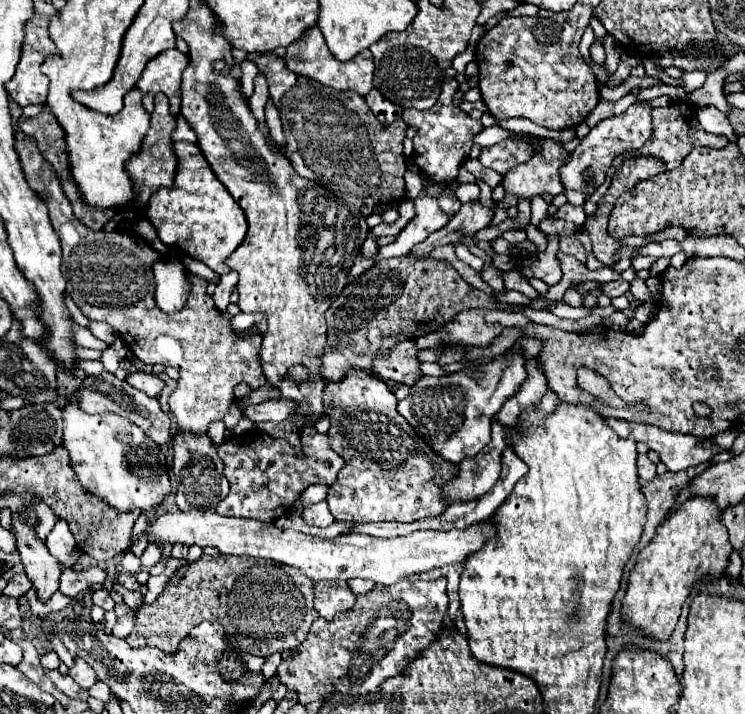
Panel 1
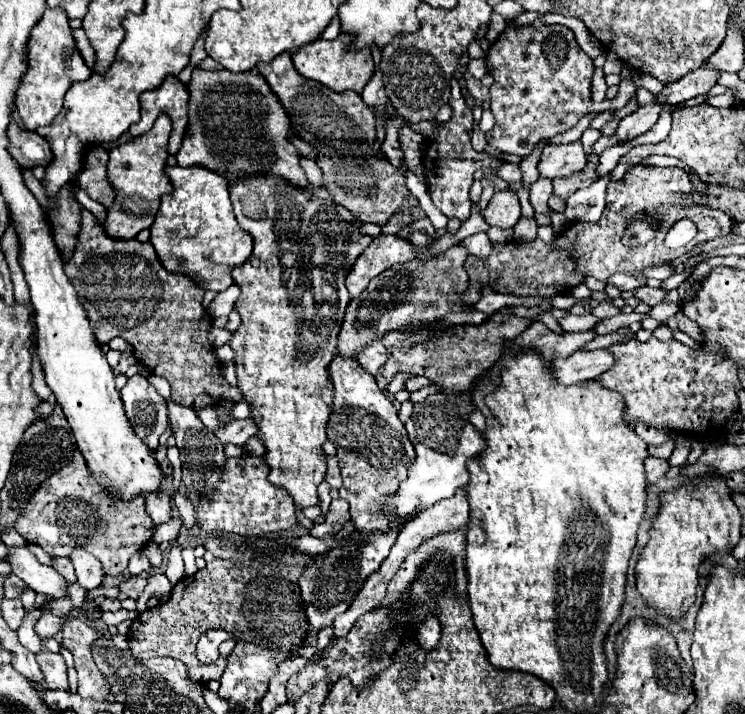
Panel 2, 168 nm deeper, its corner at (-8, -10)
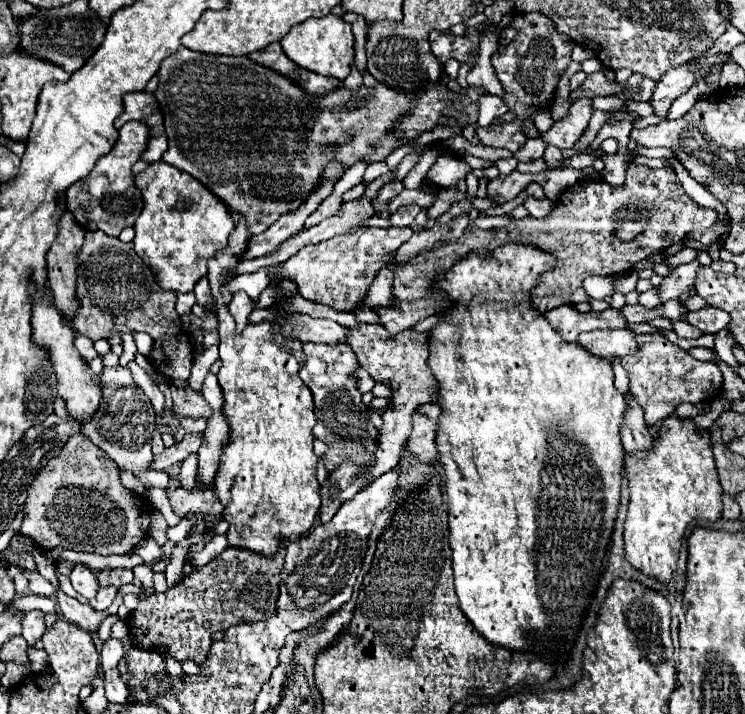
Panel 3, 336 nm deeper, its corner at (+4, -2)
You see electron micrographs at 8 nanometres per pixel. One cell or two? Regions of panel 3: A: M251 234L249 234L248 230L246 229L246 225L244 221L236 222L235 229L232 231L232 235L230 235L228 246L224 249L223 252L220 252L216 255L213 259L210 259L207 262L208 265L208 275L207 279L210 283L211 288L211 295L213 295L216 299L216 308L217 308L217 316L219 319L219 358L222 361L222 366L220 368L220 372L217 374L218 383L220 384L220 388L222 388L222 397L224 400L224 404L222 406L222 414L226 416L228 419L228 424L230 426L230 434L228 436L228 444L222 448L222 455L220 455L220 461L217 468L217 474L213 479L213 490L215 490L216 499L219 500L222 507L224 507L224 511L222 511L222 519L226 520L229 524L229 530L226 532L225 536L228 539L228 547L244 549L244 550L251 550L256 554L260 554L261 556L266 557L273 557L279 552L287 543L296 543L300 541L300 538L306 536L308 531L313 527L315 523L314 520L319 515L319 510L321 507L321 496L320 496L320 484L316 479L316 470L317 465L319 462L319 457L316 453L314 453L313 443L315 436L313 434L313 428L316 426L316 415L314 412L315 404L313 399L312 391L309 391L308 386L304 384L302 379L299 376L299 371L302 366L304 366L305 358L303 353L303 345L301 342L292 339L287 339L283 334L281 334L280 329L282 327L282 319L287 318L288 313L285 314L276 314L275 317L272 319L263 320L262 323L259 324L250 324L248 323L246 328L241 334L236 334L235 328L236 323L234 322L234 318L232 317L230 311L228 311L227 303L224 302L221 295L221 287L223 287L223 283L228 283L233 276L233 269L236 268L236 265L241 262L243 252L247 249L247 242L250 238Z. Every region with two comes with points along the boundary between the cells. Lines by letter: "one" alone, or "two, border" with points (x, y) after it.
A: one

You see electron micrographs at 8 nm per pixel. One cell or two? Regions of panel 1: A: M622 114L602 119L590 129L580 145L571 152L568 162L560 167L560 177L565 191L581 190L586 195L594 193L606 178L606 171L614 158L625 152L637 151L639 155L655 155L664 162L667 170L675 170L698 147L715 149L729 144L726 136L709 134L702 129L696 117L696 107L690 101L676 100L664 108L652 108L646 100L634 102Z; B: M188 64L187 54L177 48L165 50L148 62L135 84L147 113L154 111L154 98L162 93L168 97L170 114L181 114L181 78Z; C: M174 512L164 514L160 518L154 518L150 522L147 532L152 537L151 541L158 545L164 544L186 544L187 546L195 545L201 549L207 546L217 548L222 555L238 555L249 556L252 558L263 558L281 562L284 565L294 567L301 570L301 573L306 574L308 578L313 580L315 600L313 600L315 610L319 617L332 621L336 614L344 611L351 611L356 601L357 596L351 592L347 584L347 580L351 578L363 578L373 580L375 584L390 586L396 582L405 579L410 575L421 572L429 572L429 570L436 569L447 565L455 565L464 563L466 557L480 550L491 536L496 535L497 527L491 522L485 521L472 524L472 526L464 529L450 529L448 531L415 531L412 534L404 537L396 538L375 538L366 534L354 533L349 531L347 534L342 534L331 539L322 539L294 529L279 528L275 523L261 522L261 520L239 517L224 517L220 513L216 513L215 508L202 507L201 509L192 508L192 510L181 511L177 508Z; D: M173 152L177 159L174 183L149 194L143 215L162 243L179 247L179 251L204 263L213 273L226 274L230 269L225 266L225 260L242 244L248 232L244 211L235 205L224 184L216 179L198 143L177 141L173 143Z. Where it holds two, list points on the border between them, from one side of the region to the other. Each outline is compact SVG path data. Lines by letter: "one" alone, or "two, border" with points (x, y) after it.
A: two, border (653, 108), (650, 111), (651, 133), (636, 150)
B: one
C: two, border (346, 581), (320, 579), (314, 582)
D: one

